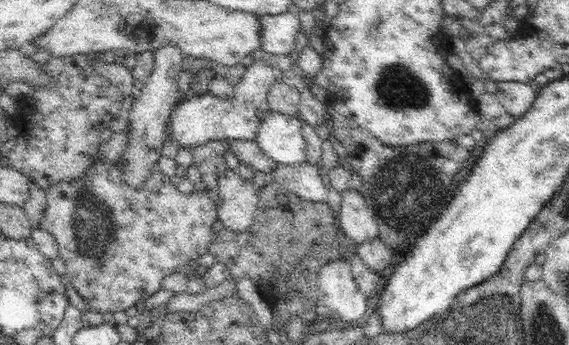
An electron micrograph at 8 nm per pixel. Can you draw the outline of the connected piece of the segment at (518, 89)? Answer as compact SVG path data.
M502 82L495 95L505 112L514 119L524 116L532 108L537 92L530 84L520 82Z

